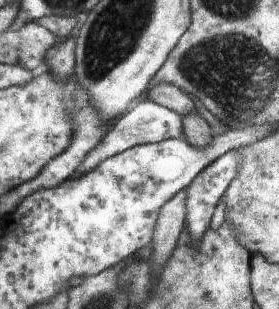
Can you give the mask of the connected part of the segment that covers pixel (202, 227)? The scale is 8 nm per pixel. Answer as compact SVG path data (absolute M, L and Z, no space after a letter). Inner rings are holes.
M232 148L221 155L186 188L186 226L196 243L207 232L219 197L238 175L242 148Z

